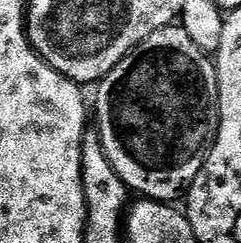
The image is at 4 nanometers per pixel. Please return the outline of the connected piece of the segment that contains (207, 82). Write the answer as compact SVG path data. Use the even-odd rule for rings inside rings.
M171 24L152 32L152 36L148 36L140 45L132 48L132 52L128 52L128 56L124 56L124 60L120 60L120 64L116 64L116 68L112 68L112 72L108 72L108 76L104 76L101 82L97 83L96 90L98 90L98 95L95 96L94 102L92 98L92 114L93 117L94 114L98 117L96 129L102 141L104 156L108 156L108 164L112 164L120 180L124 180L127 191L134 193L135 190L138 196L152 202L170 204L181 199L184 192L189 190L190 185L196 180L202 165L206 163L210 145L214 143L214 138L218 134L218 71L211 55L209 58L194 43L194 38L188 31L181 30L178 24Z

